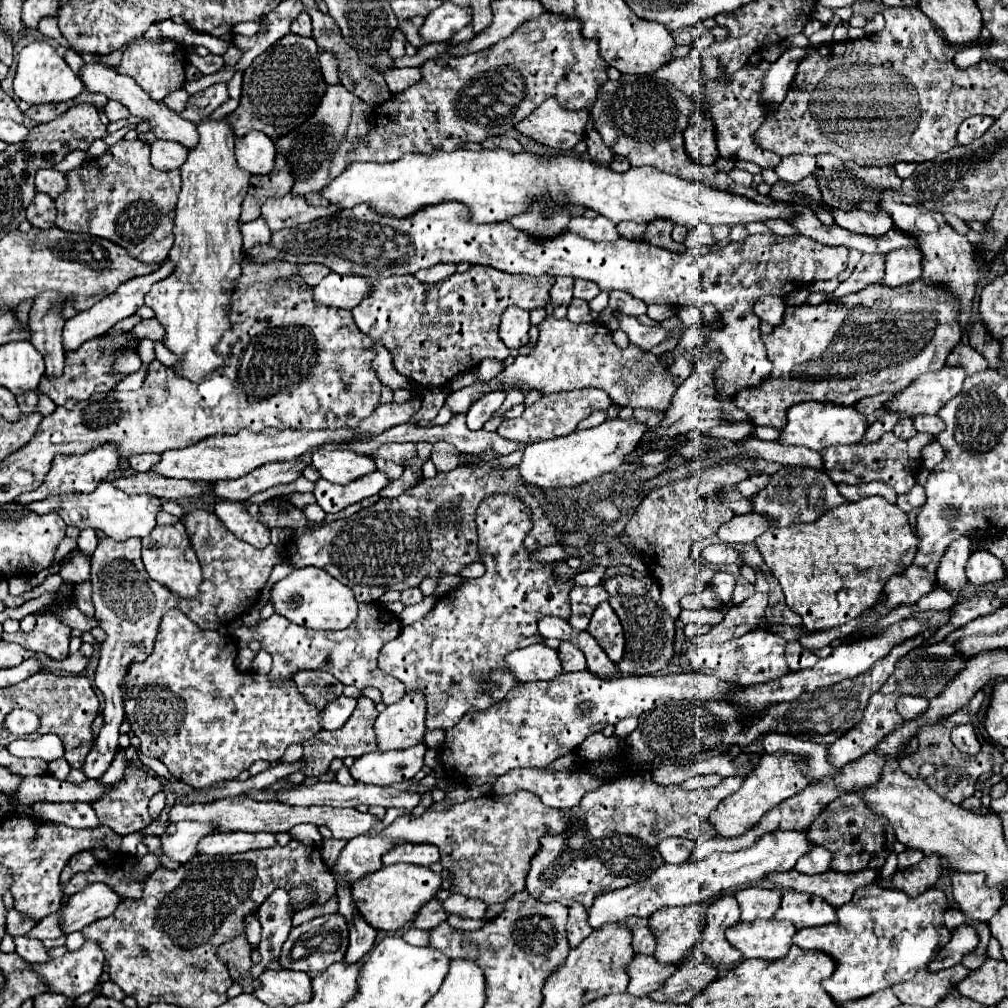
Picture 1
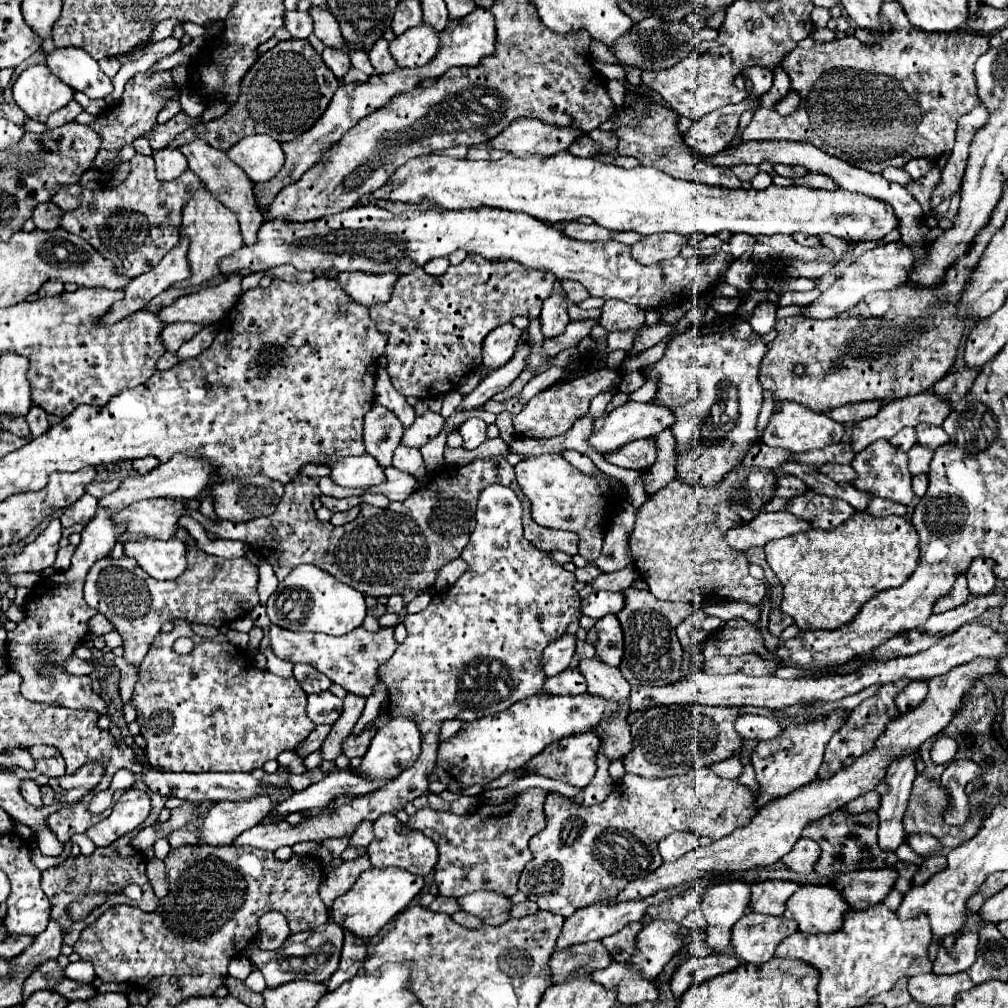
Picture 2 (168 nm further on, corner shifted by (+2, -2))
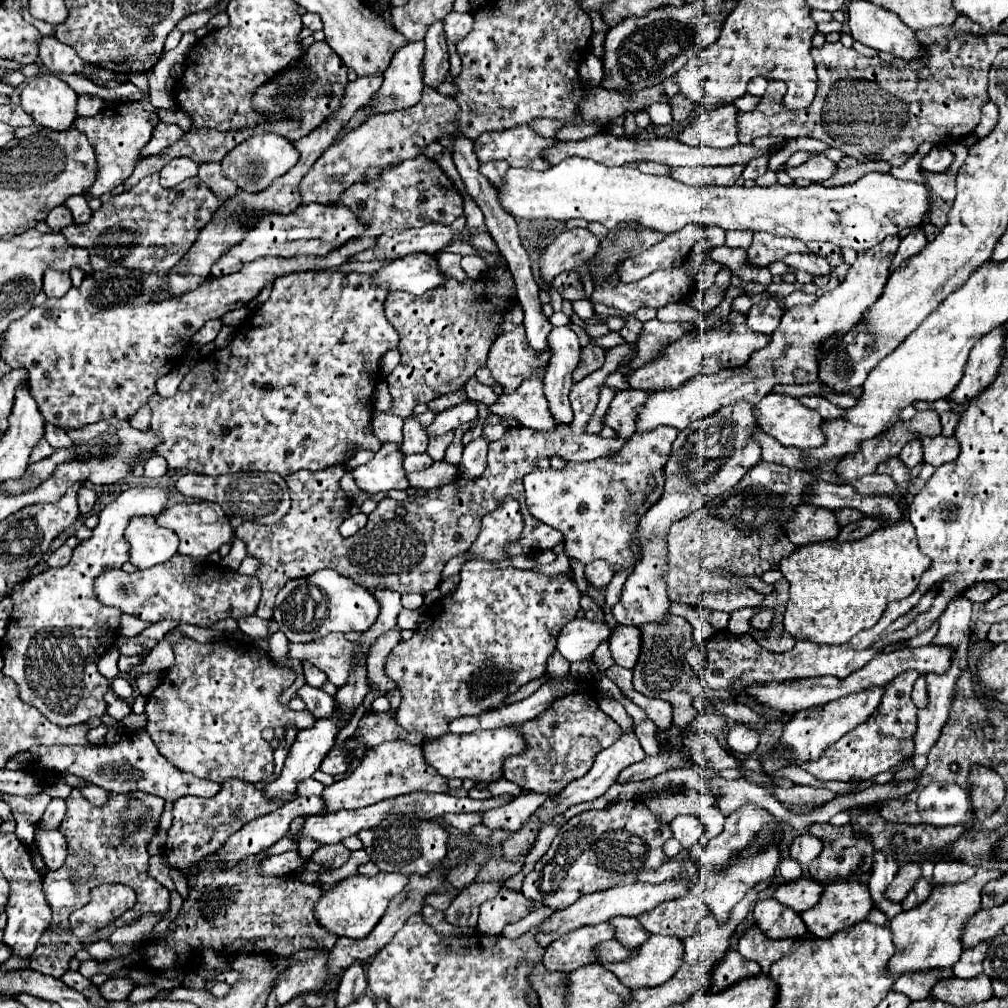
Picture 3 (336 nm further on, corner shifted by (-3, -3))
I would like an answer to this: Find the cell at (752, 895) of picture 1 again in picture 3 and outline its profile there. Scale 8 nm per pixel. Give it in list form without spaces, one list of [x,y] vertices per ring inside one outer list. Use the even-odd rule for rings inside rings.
[[[800,878],[800,880],[778,884],[774,888],[772,898],[794,912],[802,912],[802,910],[808,910],[810,906],[814,906],[814,902],[818,902],[822,890],[824,890],[822,882],[814,882],[810,878]]]

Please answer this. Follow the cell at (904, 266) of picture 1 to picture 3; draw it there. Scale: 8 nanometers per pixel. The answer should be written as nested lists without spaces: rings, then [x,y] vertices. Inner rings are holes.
[[[886,238],[882,244],[858,252],[856,262],[850,266],[842,284],[838,284],[832,292],[822,294],[810,306],[794,306],[784,312],[778,330],[772,334],[772,342],[754,352],[746,366],[738,370],[726,370],[714,376],[690,378],[690,382],[682,384],[676,390],[664,390],[650,394],[648,400],[636,408],[636,432],[650,432],[658,426],[672,426],[676,430],[684,430],[686,426],[702,420],[722,406],[746,400],[758,404],[776,384],[808,384],[818,380],[818,356],[822,340],[834,334],[848,332],[862,314],[882,296],[882,290],[890,278],[890,266],[898,252],[900,238]],[[774,370],[774,374],[772,374]]]

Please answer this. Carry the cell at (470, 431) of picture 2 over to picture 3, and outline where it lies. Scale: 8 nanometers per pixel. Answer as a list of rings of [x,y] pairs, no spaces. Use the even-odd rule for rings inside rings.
[[[484,436],[466,444],[464,456],[460,462],[460,476],[468,478],[468,480],[478,478],[486,468],[486,452],[488,452],[488,442]]]

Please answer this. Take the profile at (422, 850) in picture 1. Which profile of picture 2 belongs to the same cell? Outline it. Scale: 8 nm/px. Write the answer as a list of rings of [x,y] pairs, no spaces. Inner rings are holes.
[[[383,815],[375,823],[375,839],[371,841],[367,855],[373,867],[399,867],[415,875],[427,875],[437,863],[437,845],[421,831],[409,829],[395,815]]]

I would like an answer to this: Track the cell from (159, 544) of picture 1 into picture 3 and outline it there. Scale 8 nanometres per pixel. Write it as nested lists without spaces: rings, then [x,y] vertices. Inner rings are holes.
[[[154,518],[130,522],[126,540],[130,542],[130,564],[140,570],[164,564],[178,552],[178,536],[168,528],[160,528]]]

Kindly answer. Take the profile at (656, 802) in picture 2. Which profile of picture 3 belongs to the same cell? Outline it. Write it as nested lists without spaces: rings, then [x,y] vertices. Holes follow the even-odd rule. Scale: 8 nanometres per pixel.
[[[622,800],[604,810],[576,814],[560,826],[548,852],[524,878],[522,894],[554,910],[564,910],[582,894],[632,884],[644,870],[658,870],[668,860],[664,842],[670,836],[670,824],[660,822],[642,800]]]

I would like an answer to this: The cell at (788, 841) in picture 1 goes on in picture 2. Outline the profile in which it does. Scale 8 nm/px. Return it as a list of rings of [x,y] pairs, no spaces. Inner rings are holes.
[[[675,887],[671,891],[661,891],[653,897],[647,897],[647,899],[641,899],[641,901],[629,901],[629,903],[617,903],[617,905],[589,905],[585,909],[577,909],[577,913],[573,913],[573,917],[567,917],[565,923],[563,923],[563,931],[561,931],[561,937],[557,939],[557,945],[555,949],[567,949],[569,945],[577,945],[577,943],[587,943],[587,941],[597,941],[597,939],[603,939],[607,935],[613,935],[617,933],[621,927],[625,927],[627,923],[633,923],[633,921],[641,921],[647,907],[655,905],[655,903],[661,903],[673,895],[681,895],[685,893],[689,887]]]

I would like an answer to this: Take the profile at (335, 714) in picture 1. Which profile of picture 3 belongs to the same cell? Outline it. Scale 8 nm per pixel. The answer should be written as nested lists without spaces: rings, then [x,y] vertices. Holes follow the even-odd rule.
[[[304,684],[304,686],[298,690],[296,696],[306,702],[306,708],[308,708],[316,718],[330,718],[330,716],[334,714],[334,706],[336,706],[334,696],[326,694],[326,692],[320,690],[320,688],[312,688],[312,686]]]

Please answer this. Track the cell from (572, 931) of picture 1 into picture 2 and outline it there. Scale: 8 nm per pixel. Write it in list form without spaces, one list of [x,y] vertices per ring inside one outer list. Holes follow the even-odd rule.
[[[591,941],[583,945],[573,945],[565,951],[557,951],[551,957],[549,973],[553,973],[553,985],[567,981],[577,971],[595,971],[605,969],[613,957],[609,957],[609,951],[601,945],[601,941]]]

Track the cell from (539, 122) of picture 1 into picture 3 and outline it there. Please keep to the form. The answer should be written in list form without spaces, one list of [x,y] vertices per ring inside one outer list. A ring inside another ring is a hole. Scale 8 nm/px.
[[[522,124],[498,134],[482,134],[482,138],[474,142],[474,152],[480,162],[506,160],[510,166],[546,170],[550,164],[542,158],[542,152],[554,142],[554,138],[544,138],[528,124]]]

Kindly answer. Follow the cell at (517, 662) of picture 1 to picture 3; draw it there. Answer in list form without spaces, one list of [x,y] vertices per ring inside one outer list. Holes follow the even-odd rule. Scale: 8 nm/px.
[[[574,618],[574,622],[568,622],[562,628],[556,650],[568,662],[588,660],[592,652],[598,648],[598,644],[610,638],[610,634],[612,630],[608,628],[606,622],[590,622],[586,618]]]

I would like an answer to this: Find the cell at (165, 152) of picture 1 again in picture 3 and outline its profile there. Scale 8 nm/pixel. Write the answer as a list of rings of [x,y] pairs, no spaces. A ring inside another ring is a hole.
[[[174,158],[160,170],[160,184],[164,188],[172,188],[196,174],[198,174],[198,164],[194,164],[190,158]]]

